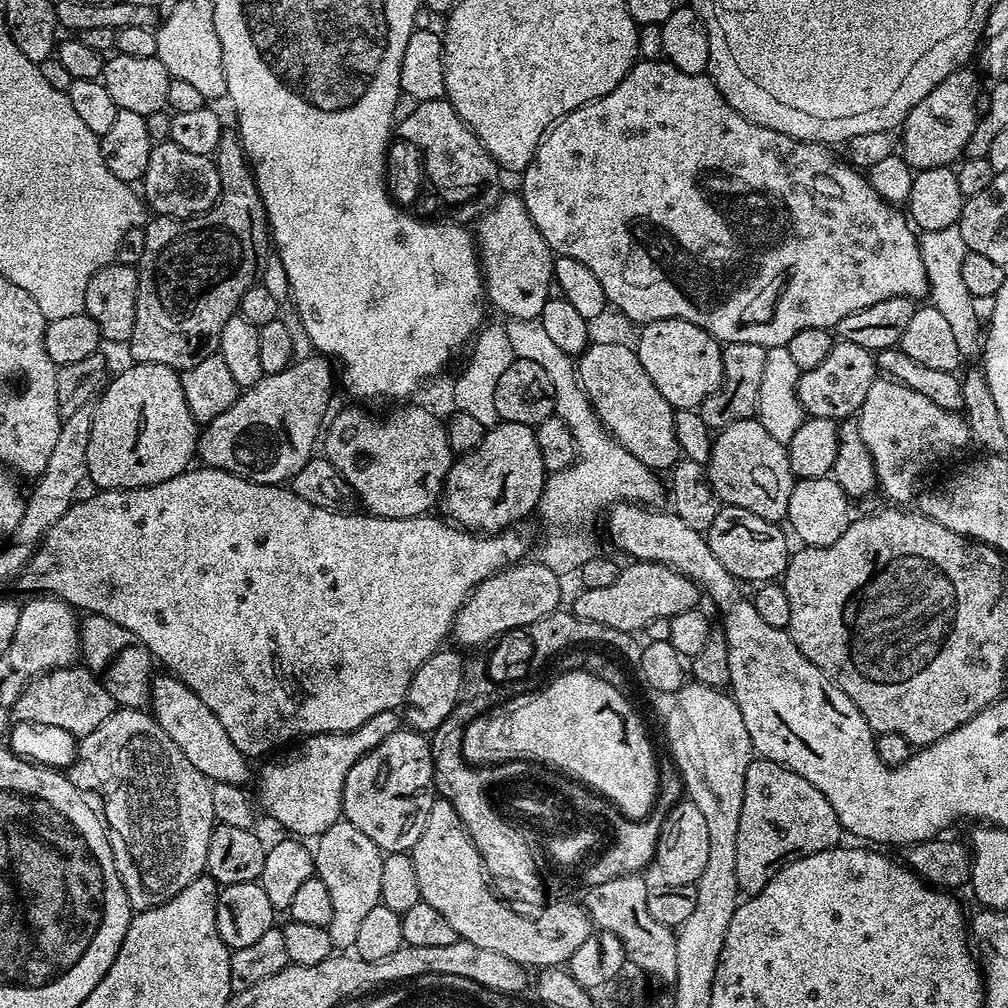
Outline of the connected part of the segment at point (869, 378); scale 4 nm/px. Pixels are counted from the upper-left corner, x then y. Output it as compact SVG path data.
M840 340L833 343L830 354L826 354L826 359L819 366L800 373L800 400L808 416L830 418L839 422L859 413L862 402L866 402L866 393L877 379L874 353L868 348L854 346L854 342Z

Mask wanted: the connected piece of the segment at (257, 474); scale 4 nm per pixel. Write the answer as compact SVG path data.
M314 354L305 360L297 360L282 370L267 373L254 386L243 389L230 410L222 410L222 414L218 414L218 418L211 420L199 433L199 463L232 472L259 484L283 485L291 481L292 476L298 474L317 451L329 415L328 403L332 400L332 367L334 364L329 357Z

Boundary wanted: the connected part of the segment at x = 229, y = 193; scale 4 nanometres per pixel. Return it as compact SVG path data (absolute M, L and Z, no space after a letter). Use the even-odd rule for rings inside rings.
M221 131L214 161L218 178L221 179L221 190L216 204L208 212L188 219L156 214L143 225L146 250L138 265L140 277L134 330L126 342L131 359L137 364L161 364L167 368L183 370L198 366L202 358L213 355L220 346L222 326L226 326L226 322L237 315L242 294L246 294L250 286L258 283L270 259L268 215L262 206L250 161L235 131Z

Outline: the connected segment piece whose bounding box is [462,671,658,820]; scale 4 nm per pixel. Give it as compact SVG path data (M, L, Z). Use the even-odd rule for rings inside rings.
M561 671L554 677L545 688L540 688L537 692L528 692L525 696L516 696L513 700L508 700L505 704L497 703L488 709L482 716L476 716L464 725L464 737L462 738L462 754L464 759L470 764L477 766L495 766L505 762L535 762L540 766L547 766L585 786L591 791L601 795L605 800L612 801L619 808L620 813L627 816L630 820L642 820L653 811L654 805L658 800L658 760L652 753L652 744L648 741L648 732L644 729L644 724L640 721L638 713L632 709L632 704L627 700L625 693L602 678L586 671Z

